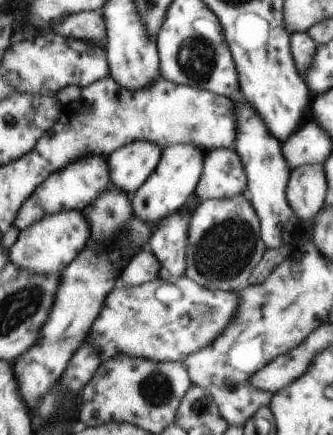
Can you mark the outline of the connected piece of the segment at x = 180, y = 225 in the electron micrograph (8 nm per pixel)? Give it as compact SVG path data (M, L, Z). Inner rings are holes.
M193 194L181 209L163 218L149 238L149 249L160 265L158 279L163 282L173 284L186 275L188 225L195 200L199 201Z

